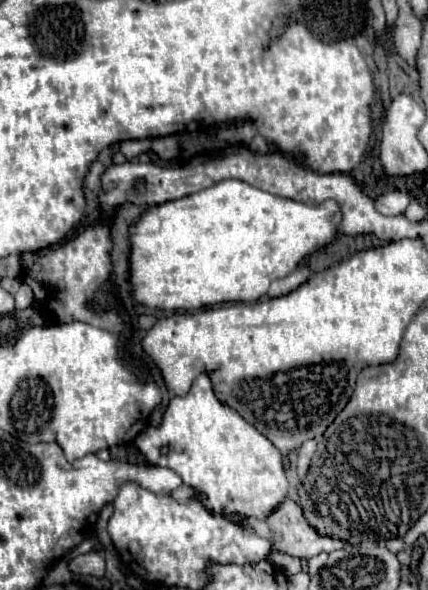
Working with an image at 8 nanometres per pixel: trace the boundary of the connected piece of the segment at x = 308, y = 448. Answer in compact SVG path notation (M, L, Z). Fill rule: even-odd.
M309 440L309 442L305 442L305 444L299 448L299 462L297 462L297 472L299 472L299 476L305 476L305 474L307 474L307 468L311 466L311 456L315 454L315 448L317 448L315 440Z

